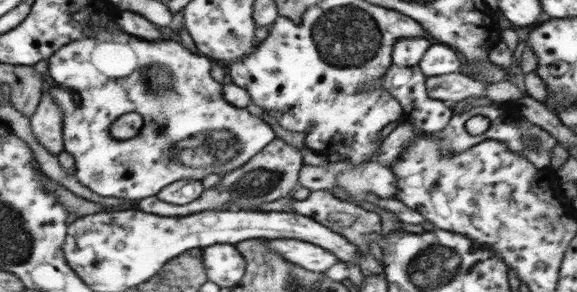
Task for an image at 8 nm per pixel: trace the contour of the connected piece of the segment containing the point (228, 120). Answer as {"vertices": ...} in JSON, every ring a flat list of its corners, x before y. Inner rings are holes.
{"vertices":[[122,29,118,30,102,30,94,32,92,36,85,37,82,40,76,40,69,44,63,45,58,51,55,51,48,59,49,70,46,72,52,81,59,86,54,86,47,91,56,99,59,108,62,109,64,117,64,138,65,150,73,155,75,161,75,176,82,186,92,190,95,194,102,197,119,197,120,199,140,201,150,196,156,196,166,185,175,183,176,181,189,179,192,181,200,181,206,175,214,172,222,172,223,170,230,172,230,170,239,168,244,165,251,157,260,153,273,139,274,130,270,125,264,122,261,118,254,116,246,110,246,108,238,108,224,100,222,93,222,83,214,80,210,76,210,67,212,67,212,60,207,56,194,54,187,48,184,48,178,41,166,39,162,41,146,41,145,39,138,39,132,37],[135,111,142,116,144,120,143,127,140,128,138,135,130,140,114,140,110,135,110,126,116,119,125,113,132,113]]}

